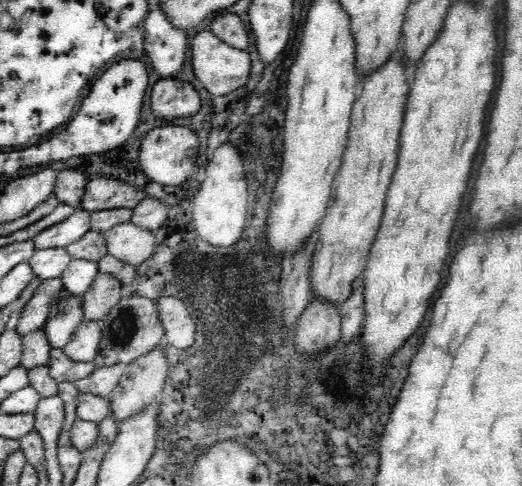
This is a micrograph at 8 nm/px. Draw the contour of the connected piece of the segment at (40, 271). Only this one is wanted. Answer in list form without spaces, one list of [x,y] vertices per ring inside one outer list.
[[[47,248],[36,250],[28,264],[32,267],[34,276],[48,280],[61,277],[72,259],[65,248]]]

